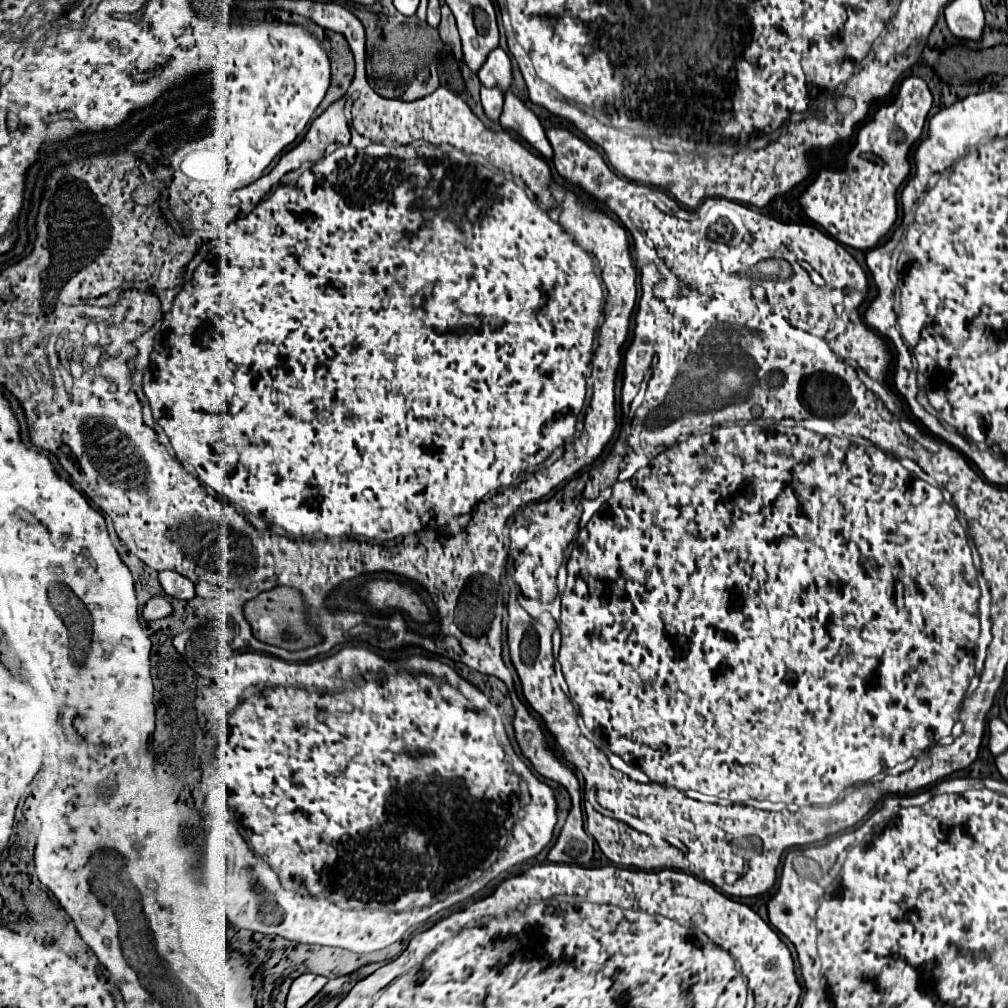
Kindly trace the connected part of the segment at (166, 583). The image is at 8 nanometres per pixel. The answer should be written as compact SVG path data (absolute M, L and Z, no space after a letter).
M161 571L159 573L159 583L169 597L175 597L175 599L195 597L195 585L175 571Z

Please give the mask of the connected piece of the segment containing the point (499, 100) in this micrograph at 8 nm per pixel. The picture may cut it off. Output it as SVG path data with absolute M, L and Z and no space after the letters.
M481 87L481 103L485 109L485 115L491 121L499 121L499 115L503 111L503 95L499 89L487 89Z

